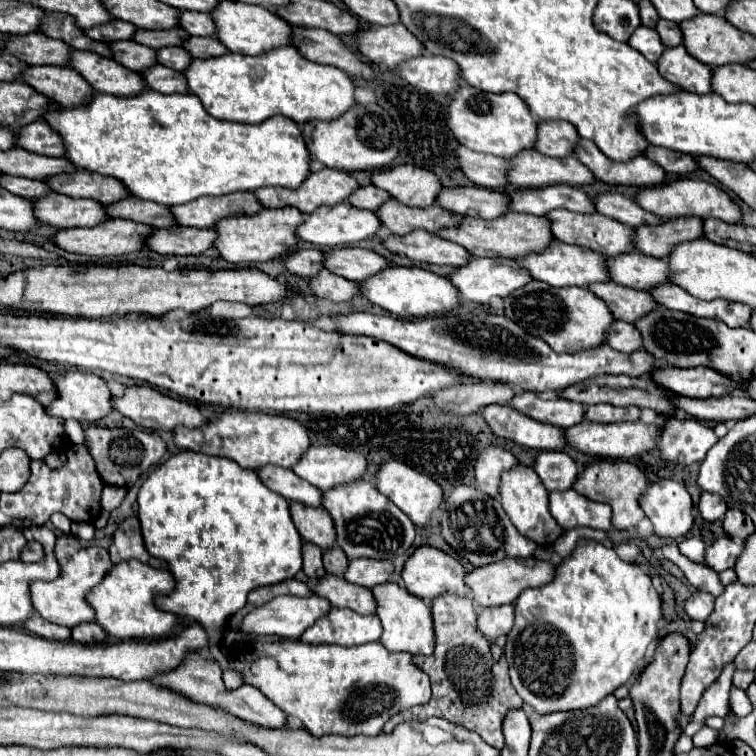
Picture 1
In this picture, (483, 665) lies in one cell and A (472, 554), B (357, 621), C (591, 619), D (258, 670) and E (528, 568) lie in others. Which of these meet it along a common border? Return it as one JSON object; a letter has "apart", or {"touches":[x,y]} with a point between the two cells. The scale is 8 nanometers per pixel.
{"A":"apart","B":"apart","C":{"touches":[511,681]},"D":{"touches":[415,705]},"E":{"touches":[473,603]}}

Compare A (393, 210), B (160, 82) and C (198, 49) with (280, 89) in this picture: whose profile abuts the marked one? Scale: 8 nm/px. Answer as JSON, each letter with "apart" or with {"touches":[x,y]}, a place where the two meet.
{"A":"apart","B":{"touches":[186,81]},"C":{"touches":[211,57]}}

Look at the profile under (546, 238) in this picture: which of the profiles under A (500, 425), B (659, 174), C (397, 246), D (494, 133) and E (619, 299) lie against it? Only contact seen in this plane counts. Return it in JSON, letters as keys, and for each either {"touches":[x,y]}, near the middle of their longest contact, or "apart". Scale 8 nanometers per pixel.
{"A":"apart","B":"apart","C":{"touches":[456,243]},"D":"apart","E":"apart"}

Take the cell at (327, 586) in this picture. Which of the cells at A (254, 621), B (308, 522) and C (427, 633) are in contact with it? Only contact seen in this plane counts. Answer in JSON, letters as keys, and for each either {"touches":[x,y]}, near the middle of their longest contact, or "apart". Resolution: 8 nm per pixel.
{"A":{"touches":[324,598]},"B":"apart","C":{"touches":[374,599]}}

